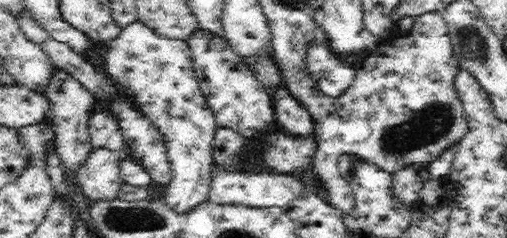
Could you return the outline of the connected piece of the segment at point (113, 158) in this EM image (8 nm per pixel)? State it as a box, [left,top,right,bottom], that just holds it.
[78,149,124,203]

